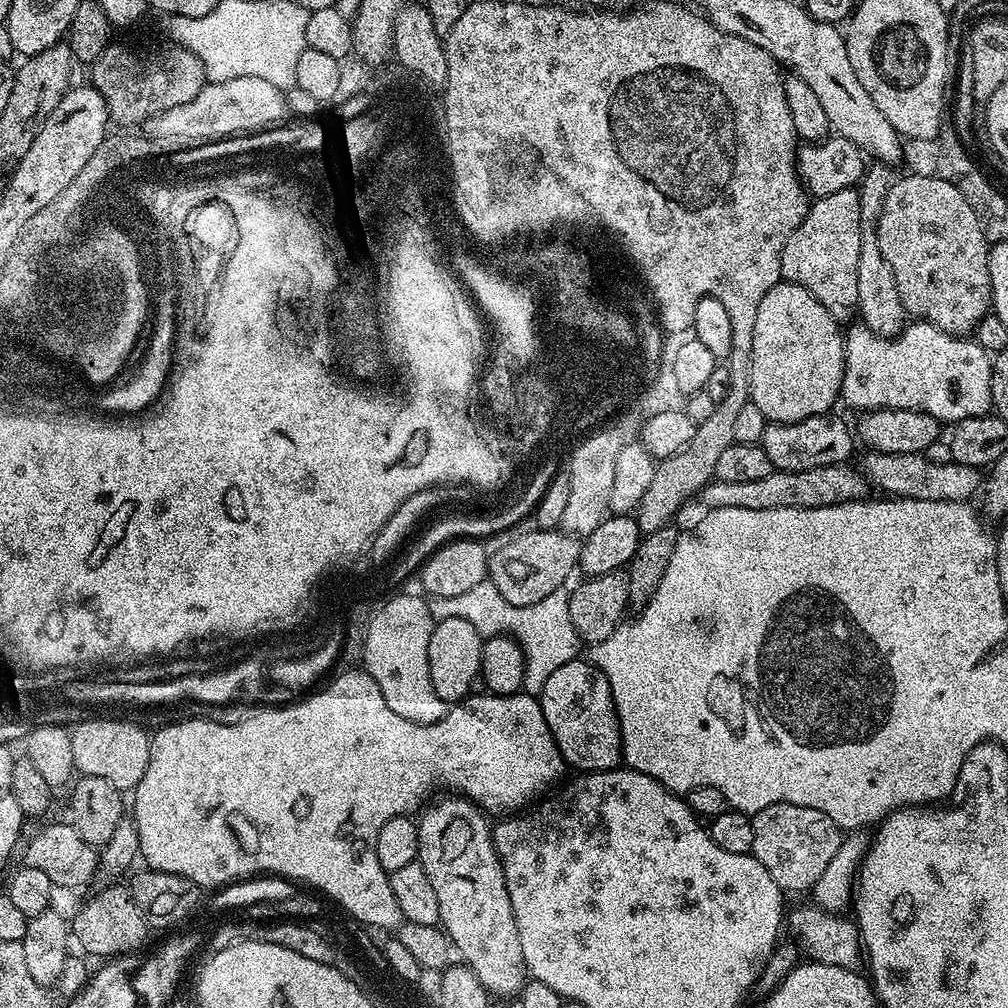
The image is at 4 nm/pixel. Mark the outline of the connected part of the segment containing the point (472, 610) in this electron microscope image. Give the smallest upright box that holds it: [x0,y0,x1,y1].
[428,579,582,697]

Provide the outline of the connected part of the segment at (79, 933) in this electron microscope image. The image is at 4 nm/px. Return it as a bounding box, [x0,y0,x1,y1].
[70,888,148,958]

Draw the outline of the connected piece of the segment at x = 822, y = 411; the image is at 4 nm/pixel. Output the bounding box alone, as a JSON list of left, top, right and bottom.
[751,282,845,424]

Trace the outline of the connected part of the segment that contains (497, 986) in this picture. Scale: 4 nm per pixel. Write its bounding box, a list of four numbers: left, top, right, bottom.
[418,794,526,998]

